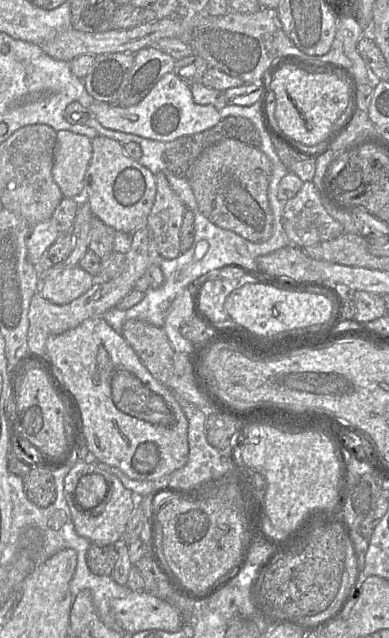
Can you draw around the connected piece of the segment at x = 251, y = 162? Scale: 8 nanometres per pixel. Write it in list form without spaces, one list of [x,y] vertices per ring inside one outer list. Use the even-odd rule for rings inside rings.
[[[224,139],[207,147],[188,172],[188,181],[200,212],[220,228],[230,230],[253,243],[267,241],[273,234],[274,217],[268,197],[272,162],[260,148],[236,139]]]

